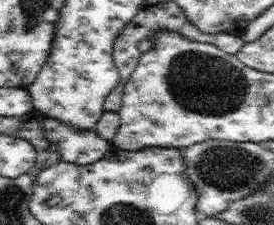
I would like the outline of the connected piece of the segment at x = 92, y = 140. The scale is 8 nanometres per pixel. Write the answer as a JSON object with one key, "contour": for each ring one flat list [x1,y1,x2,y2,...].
{"contour":[[41,116,44,136,57,146,60,161,88,165,99,161,113,147,113,143,103,139,95,129,84,130]]}

